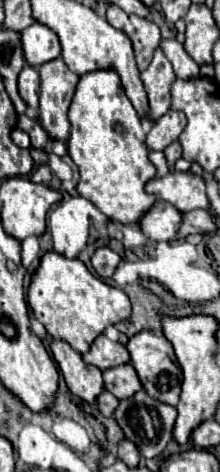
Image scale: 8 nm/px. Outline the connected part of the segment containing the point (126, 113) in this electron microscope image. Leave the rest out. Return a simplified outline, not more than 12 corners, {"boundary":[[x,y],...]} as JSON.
{"boundary":[[115,69],[79,75],[67,153],[111,221],[155,203],[141,119]]}

